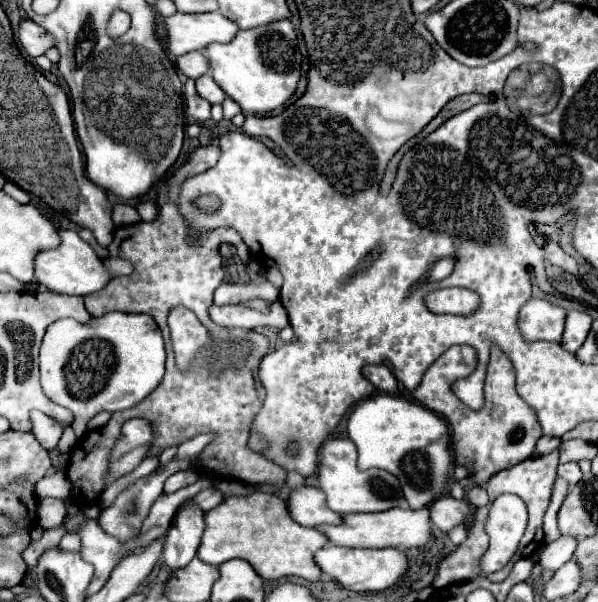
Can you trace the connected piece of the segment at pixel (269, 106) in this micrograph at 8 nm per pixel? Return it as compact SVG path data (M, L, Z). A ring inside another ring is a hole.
M276 21L248 31L238 31L232 43L214 43L204 49L210 61L214 81L232 97L246 115L270 113L286 105L296 93L302 69L302 55L298 49L298 35L290 21Z

